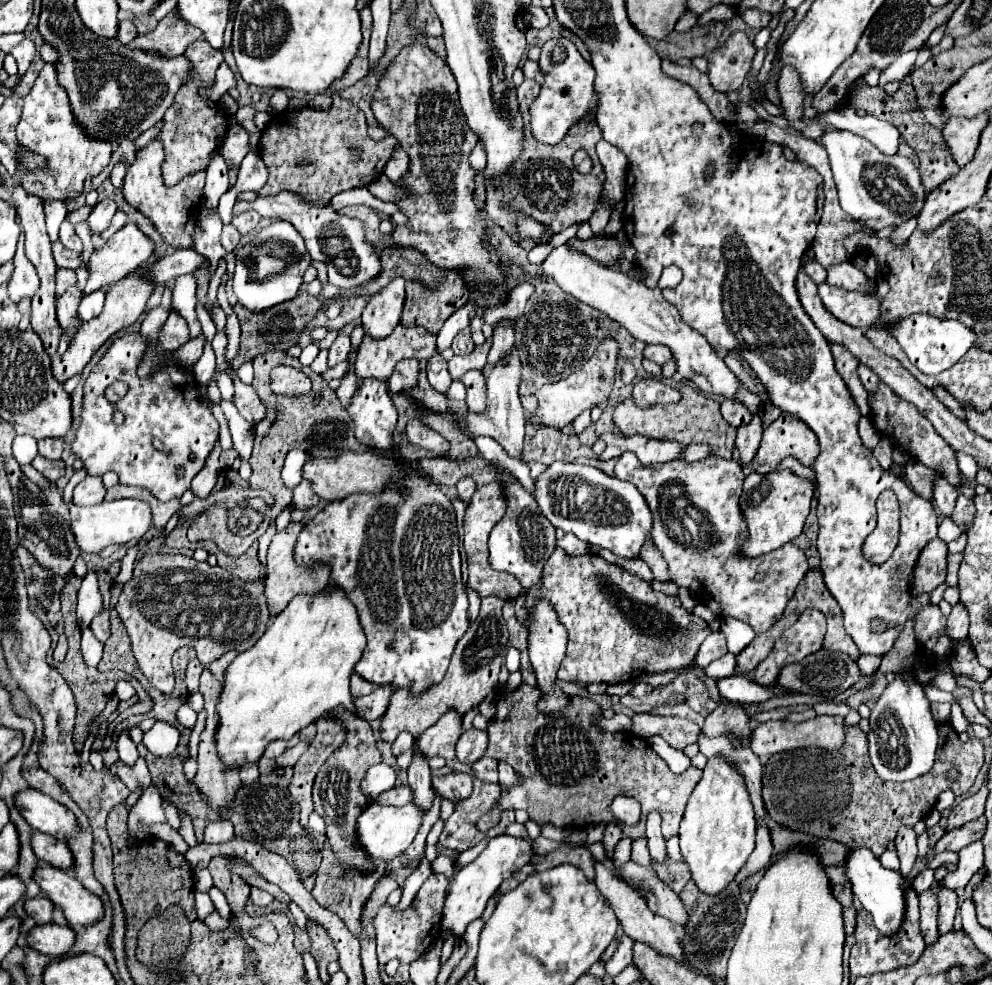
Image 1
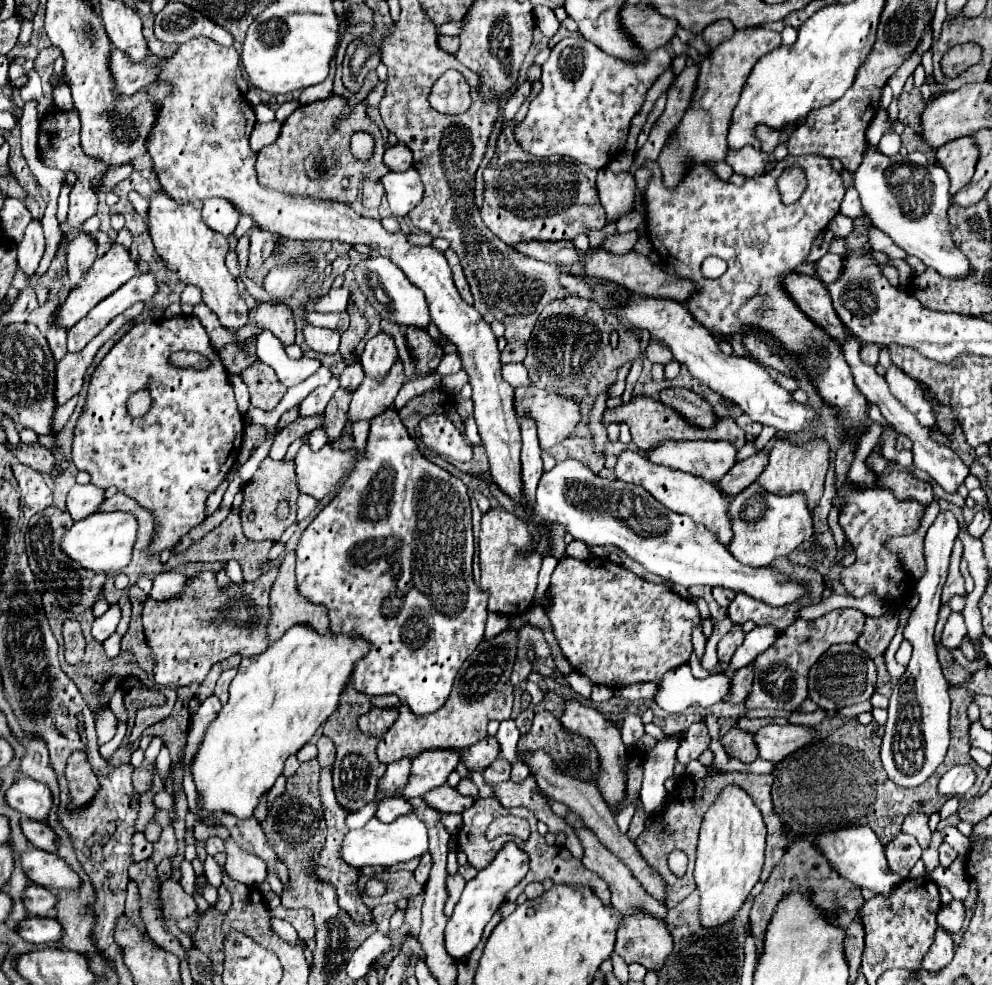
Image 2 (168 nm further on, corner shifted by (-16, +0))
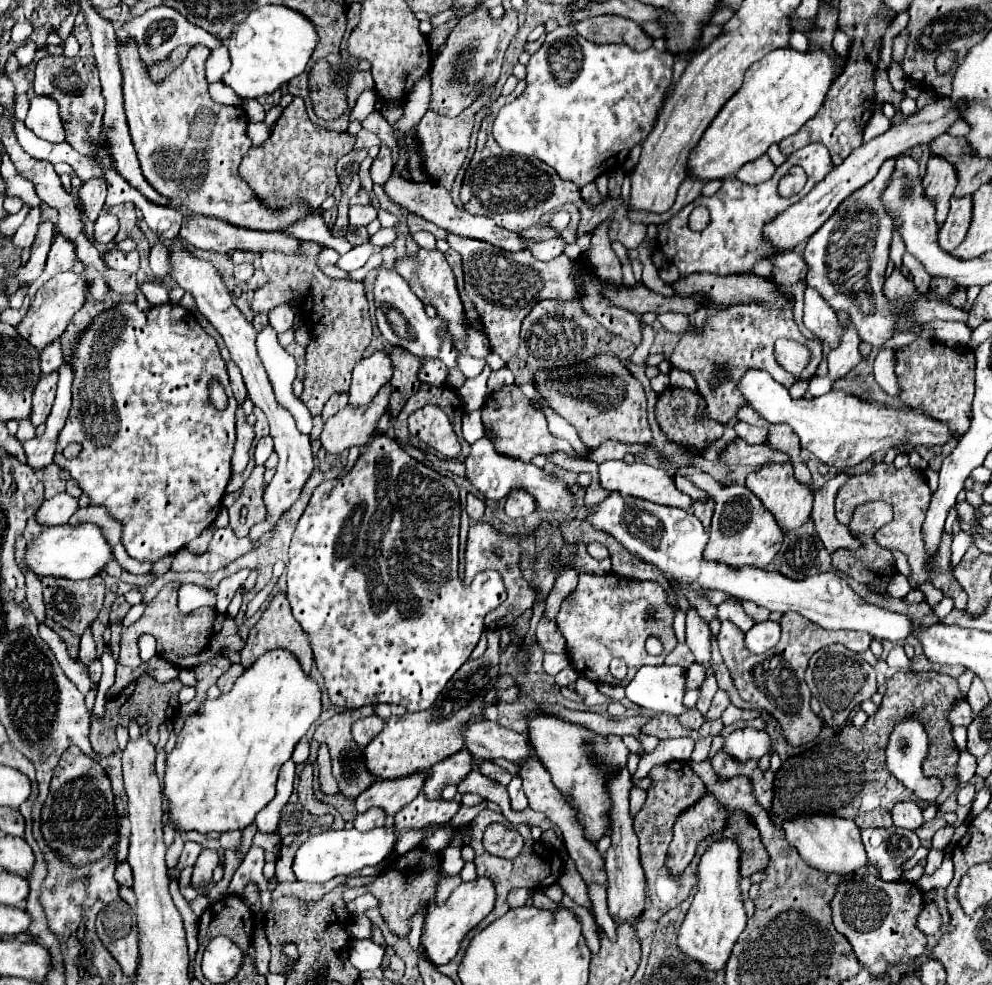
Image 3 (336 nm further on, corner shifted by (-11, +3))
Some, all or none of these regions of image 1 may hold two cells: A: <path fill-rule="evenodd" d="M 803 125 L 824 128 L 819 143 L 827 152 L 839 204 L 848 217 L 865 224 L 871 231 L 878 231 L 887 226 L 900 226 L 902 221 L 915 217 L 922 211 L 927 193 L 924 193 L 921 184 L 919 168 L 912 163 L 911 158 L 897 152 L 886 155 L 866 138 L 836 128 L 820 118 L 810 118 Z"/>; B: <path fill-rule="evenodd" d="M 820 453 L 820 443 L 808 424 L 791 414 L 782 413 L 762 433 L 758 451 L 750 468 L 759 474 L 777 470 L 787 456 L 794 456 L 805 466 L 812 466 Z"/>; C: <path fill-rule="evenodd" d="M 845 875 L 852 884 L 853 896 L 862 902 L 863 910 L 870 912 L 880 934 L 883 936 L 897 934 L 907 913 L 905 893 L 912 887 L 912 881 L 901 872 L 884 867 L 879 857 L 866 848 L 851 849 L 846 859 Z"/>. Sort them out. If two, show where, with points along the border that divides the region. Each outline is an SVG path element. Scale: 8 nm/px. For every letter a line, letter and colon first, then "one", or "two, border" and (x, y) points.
A: one
B: one
C: one

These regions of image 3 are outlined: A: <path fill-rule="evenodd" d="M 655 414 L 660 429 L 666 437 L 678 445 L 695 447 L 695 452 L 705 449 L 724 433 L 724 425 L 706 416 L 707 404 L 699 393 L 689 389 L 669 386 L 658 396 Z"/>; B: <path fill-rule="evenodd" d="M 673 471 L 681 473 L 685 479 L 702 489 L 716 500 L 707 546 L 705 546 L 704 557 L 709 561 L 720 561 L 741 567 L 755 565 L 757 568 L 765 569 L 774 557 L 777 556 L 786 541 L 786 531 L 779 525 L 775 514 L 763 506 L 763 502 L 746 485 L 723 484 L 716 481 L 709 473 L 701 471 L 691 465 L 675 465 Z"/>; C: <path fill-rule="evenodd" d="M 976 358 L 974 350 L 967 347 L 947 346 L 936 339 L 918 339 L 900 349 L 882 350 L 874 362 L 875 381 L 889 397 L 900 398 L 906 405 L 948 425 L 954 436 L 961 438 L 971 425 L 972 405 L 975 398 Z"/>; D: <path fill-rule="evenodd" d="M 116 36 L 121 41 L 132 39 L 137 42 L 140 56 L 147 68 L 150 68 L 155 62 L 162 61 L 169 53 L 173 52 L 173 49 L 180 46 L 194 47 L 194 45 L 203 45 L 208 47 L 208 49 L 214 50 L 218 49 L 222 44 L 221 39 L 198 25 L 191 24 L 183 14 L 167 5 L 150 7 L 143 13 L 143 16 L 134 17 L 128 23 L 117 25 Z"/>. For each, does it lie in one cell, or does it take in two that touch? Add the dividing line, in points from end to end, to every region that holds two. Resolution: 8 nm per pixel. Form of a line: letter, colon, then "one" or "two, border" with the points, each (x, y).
A: one
B: one
C: two, border (894, 350), (894, 373), (899, 385), (900, 397)
D: one

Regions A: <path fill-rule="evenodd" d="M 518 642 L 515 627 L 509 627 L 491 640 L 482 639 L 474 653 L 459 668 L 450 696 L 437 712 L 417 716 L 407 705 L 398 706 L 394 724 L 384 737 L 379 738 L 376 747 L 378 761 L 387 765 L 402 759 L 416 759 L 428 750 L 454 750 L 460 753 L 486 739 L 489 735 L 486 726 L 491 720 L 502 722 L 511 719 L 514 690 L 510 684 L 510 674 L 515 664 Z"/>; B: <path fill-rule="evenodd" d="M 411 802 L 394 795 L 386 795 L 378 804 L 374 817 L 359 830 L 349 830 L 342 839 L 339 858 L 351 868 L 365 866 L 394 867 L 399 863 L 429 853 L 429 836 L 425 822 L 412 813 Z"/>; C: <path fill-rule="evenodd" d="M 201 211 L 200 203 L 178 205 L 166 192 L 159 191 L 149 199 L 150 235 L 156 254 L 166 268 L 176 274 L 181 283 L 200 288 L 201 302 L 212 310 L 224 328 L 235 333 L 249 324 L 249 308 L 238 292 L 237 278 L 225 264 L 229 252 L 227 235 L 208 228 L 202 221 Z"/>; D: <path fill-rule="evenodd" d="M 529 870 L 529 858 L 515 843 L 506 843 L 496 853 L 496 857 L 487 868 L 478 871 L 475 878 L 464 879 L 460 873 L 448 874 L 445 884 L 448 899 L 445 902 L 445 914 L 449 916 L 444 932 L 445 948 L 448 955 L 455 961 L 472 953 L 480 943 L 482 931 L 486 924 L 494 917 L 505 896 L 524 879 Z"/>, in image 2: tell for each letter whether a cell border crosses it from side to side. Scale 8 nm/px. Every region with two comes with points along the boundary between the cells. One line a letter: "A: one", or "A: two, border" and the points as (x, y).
A: one
B: two, border (411, 812), (402, 814), (389, 822), (381, 821), (374, 817)
C: one
D: two, border (467, 881), (453, 906), (450, 916)

